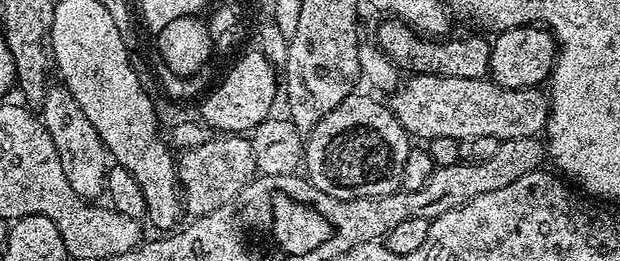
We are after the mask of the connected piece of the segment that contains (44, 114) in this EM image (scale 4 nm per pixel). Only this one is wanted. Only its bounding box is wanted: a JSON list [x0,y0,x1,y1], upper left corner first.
[39,82,108,200]

